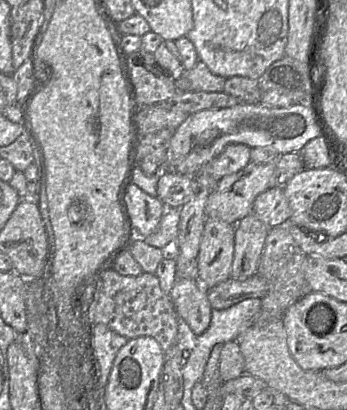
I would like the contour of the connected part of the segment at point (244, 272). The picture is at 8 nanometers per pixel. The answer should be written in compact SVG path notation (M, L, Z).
M253 211L235 225L230 278L244 280L257 272L269 226Z

